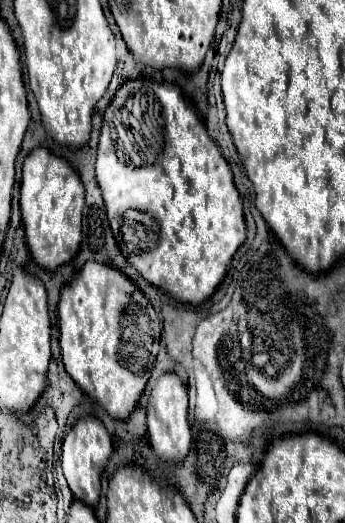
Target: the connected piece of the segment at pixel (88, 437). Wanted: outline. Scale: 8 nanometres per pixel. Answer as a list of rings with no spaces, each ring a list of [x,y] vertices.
[[[85,417],[85,419],[77,421],[75,427],[67,433],[61,449],[63,449],[61,467],[63,467],[63,475],[67,479],[71,493],[75,495],[77,501],[81,501],[89,507],[95,507],[99,503],[99,495],[101,495],[101,473],[103,473],[109,457],[113,455],[111,435],[107,433],[107,429],[103,427],[103,423],[99,419]]]

